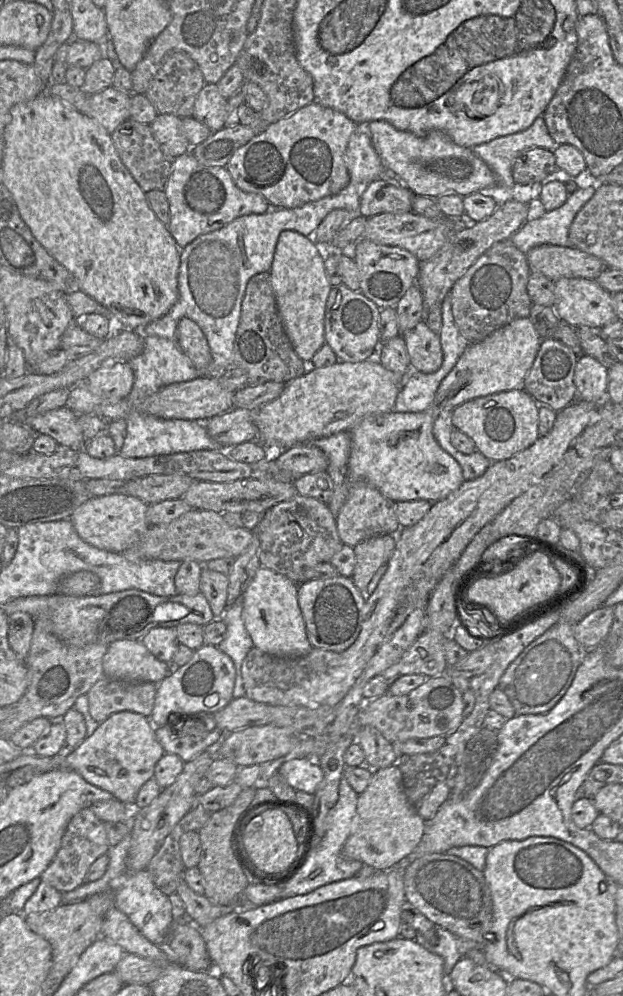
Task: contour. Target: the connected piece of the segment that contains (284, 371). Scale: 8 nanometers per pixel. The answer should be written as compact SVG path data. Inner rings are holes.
M270 271L254 275L247 283L234 341L232 365L237 365L246 371L248 385L268 381L287 383L308 370L308 364L295 353L283 329L271 288Z

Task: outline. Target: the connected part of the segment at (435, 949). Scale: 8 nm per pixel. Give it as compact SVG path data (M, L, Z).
M436 927L437 943L431 944L422 934L415 936L415 941L428 951L440 956L444 961L444 971L448 976L455 964L464 956L464 946L459 938L448 930Z

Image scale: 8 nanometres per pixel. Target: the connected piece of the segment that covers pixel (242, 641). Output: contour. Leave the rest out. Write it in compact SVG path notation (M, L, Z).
M241 594L236 601L227 607L221 617L227 626L226 637L218 645L218 648L233 660L236 678L233 689L233 697L245 696L241 665L247 653L254 647L251 636L245 628L243 620L244 597Z

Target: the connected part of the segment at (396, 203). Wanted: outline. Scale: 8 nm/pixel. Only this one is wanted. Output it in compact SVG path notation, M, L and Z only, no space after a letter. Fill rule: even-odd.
M386 172L385 179L372 181L368 184L360 199L359 213L369 218L381 213L404 213L412 211L412 200L415 194L394 174Z

